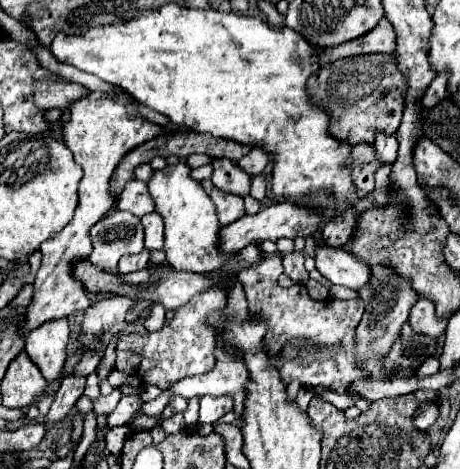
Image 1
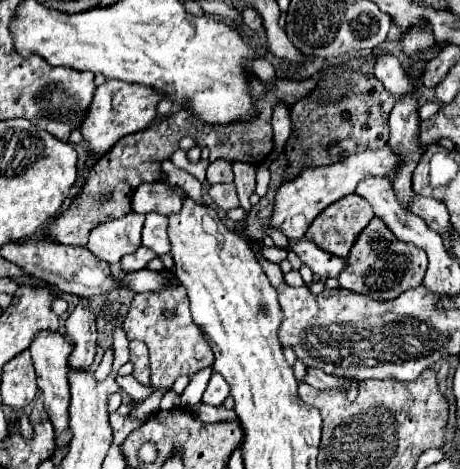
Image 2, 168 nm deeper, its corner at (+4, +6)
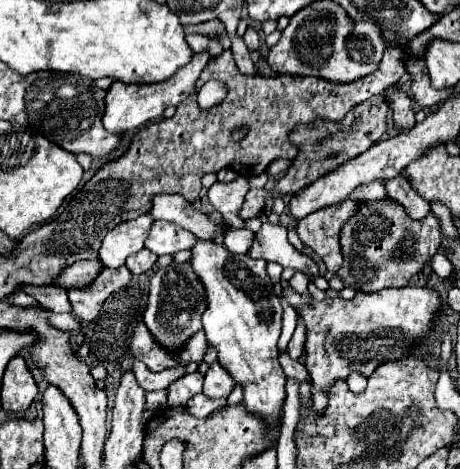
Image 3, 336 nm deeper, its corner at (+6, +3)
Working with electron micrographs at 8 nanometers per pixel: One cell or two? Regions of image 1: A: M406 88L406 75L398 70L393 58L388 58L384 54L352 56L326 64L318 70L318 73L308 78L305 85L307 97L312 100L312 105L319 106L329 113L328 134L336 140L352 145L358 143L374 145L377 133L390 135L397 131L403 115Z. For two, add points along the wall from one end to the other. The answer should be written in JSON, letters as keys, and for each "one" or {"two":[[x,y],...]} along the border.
{"A":"one"}

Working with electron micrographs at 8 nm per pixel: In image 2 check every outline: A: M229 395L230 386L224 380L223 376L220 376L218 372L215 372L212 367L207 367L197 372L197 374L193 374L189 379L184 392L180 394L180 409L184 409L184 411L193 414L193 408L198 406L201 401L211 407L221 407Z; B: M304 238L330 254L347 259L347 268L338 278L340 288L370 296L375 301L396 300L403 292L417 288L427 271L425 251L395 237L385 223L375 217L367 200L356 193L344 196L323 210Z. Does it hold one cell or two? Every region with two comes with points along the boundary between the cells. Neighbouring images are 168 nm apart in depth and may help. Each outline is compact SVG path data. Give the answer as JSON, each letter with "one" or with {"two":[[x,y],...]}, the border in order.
{"A":{"two":[[214,371],[206,383],[201,396],[202,400]]},"B":{"two":[[374,216],[356,236],[346,258]]}}

